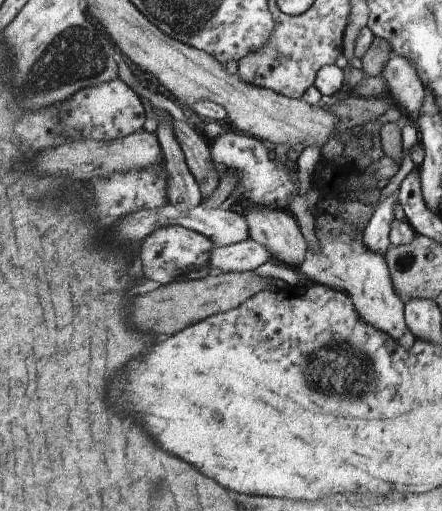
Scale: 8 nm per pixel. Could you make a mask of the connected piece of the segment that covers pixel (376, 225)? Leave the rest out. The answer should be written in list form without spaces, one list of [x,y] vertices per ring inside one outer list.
[[[397,192],[392,193],[385,199],[381,199],[375,213],[363,229],[363,245],[371,253],[385,255],[392,244],[389,239],[391,223],[395,220],[395,205],[397,205]]]

